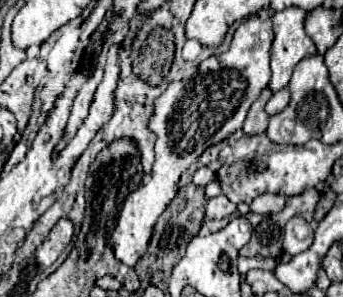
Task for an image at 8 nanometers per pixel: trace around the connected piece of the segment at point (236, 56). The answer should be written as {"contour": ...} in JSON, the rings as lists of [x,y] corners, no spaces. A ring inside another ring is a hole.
{"contour":[[[259,16],[247,18],[233,36],[231,48],[225,54],[211,56],[199,64],[199,72],[191,80],[171,82],[169,88],[155,102],[155,114],[149,128],[157,134],[153,172],[143,184],[131,192],[119,212],[117,226],[111,234],[115,258],[133,268],[137,260],[147,252],[147,244],[159,214],[177,196],[177,182],[183,170],[187,170],[197,156],[211,144],[225,140],[231,132],[243,126],[249,106],[257,100],[259,92],[269,84],[269,54],[273,42],[271,22],[263,22]]]}

